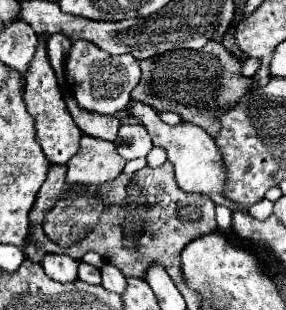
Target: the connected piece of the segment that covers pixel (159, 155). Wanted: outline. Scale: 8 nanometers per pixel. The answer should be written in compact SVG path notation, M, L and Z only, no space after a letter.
M153 147L151 151L149 151L149 155L147 155L147 165L149 167L159 167L159 165L163 165L167 161L167 153L161 149L161 147Z

